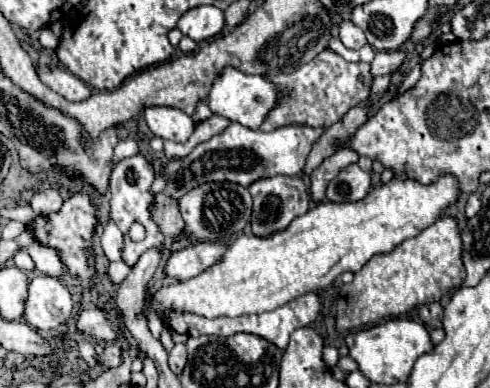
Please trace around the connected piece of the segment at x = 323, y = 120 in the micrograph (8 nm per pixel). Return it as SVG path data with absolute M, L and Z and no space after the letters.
M330 48L322 50L314 60L300 66L290 74L264 74L278 90L288 90L288 94L278 96L274 108L264 118L260 130L272 132L286 124L306 124L312 128L328 128L338 122L350 108L358 102L366 102L372 94L370 64L366 62L346 62L342 56L332 52Z

